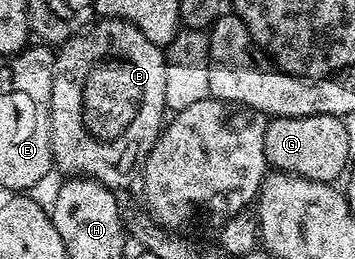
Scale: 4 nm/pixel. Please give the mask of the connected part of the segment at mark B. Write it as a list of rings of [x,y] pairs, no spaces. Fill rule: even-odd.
[[[101,19],[96,22],[94,29],[86,28],[78,32],[77,36],[66,41],[56,50],[53,63],[53,86],[51,87],[51,151],[53,152],[53,164],[58,170],[62,169],[69,177],[89,177],[92,181],[103,183],[114,191],[122,191],[133,180],[142,176],[147,155],[153,149],[153,144],[162,131],[167,121],[165,108],[165,96],[167,95],[167,67],[165,66],[165,54],[162,46],[151,43],[143,31],[139,31],[128,21],[116,19]]]

